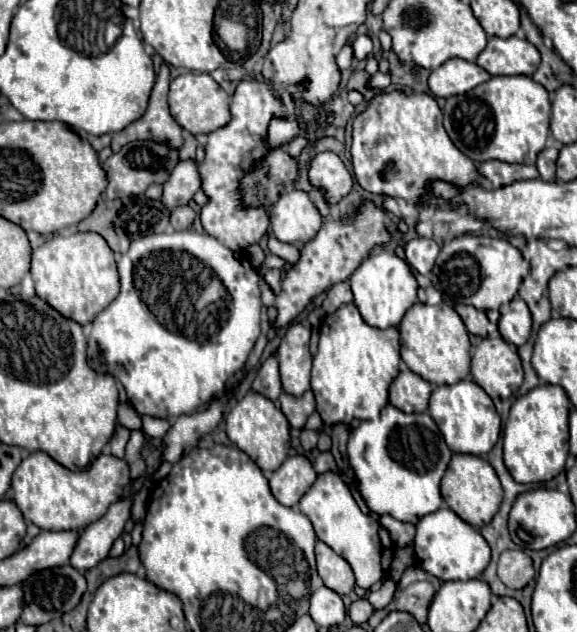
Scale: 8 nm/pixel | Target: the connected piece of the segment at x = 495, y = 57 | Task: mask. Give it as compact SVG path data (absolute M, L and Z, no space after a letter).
M516 36L510 38L488 38L488 46L478 56L482 66L492 76L532 76L540 64L540 52L528 40Z

